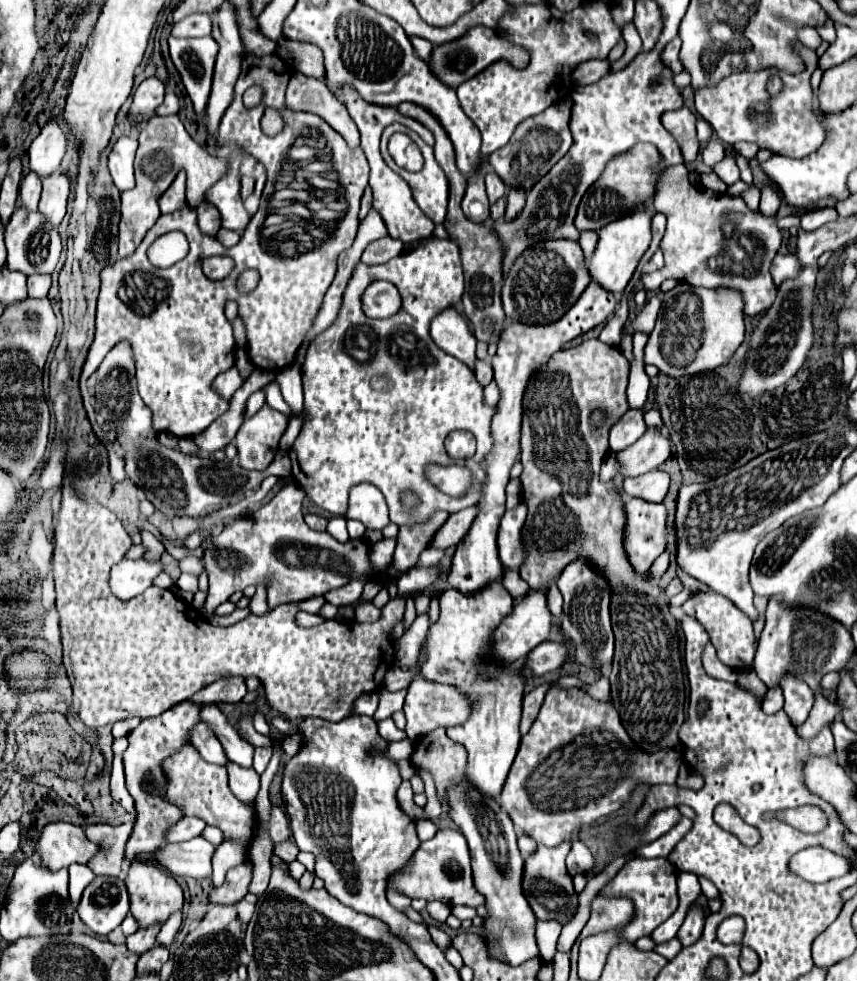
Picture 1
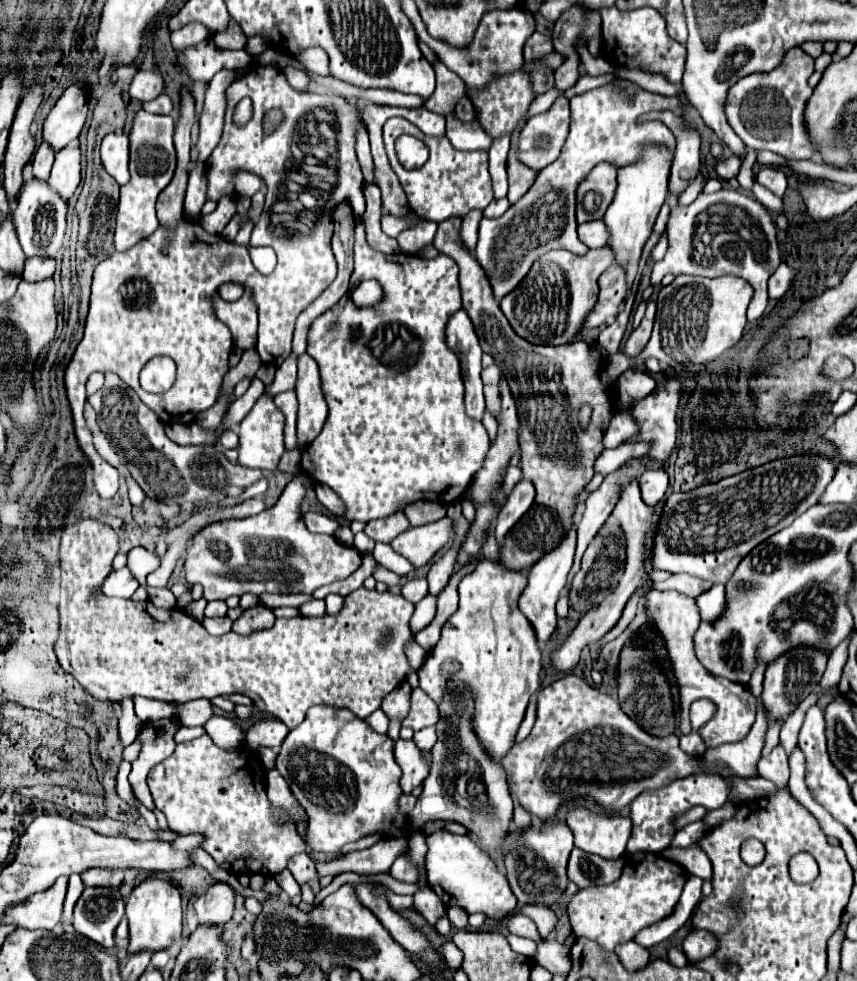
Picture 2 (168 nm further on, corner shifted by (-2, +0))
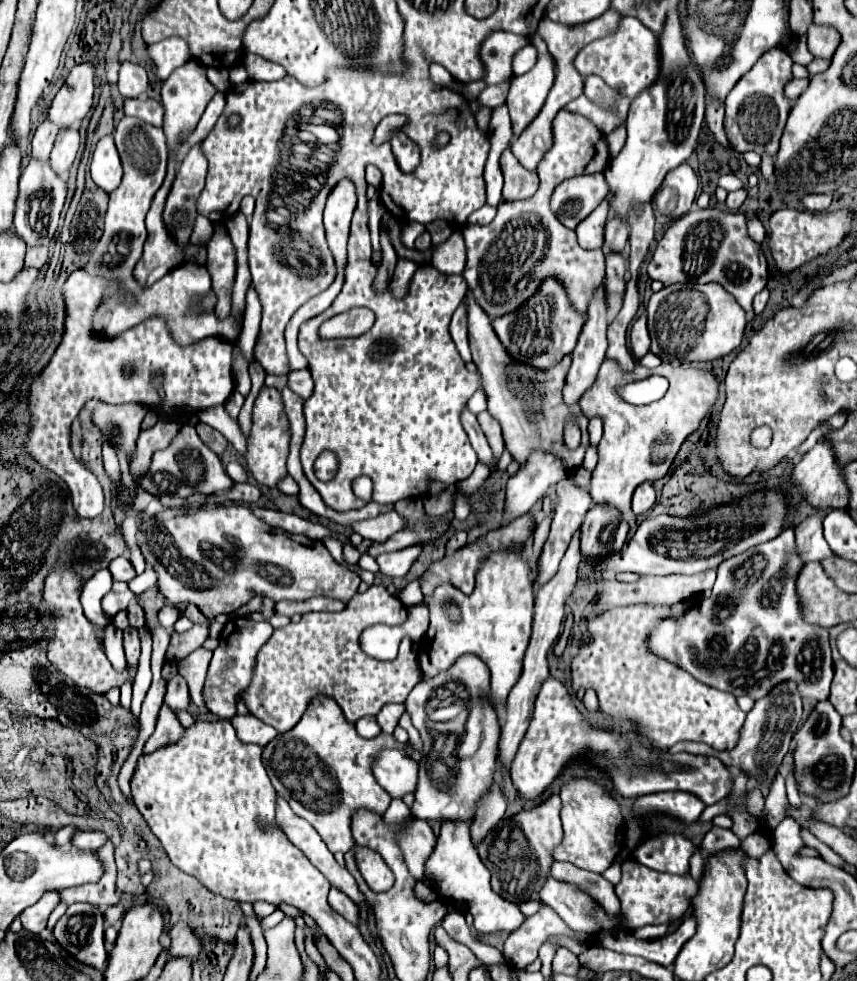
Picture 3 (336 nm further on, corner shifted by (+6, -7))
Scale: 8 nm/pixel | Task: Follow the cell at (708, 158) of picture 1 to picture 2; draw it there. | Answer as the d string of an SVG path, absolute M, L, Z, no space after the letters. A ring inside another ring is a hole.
M735 155L719 157L719 159L715 159L715 173L721 179L731 179L731 177L735 177L739 173L739 165L741 165L741 161L735 159Z

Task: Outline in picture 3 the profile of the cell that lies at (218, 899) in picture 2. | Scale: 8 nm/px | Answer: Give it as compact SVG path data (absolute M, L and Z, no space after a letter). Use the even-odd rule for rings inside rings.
M179 922L171 928L169 936L171 936L171 948L169 948L171 956L175 956L175 958L197 958L197 954L201 950L201 942L199 942L199 936L195 934L193 928Z

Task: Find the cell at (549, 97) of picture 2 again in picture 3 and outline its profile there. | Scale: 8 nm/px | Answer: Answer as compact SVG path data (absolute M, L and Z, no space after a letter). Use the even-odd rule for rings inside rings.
M509 150L503 152L501 168L505 176L505 186L503 186L505 200L523 200L537 192L539 188L537 172L525 170Z

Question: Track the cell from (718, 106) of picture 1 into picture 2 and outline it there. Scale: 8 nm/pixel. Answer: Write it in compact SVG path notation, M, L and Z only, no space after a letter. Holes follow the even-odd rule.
M800 47L790 49L783 65L769 73L753 73L739 79L725 101L725 115L731 129L747 143L749 149L767 149L787 159L811 159L817 153L817 143L811 139L805 125L805 105L813 93L807 79L815 71L815 59Z

